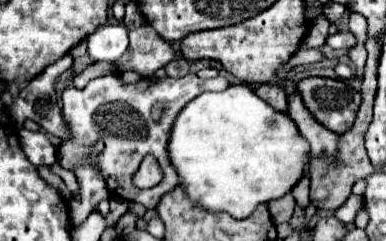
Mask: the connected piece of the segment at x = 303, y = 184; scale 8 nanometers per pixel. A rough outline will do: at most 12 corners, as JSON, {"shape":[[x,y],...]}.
{"shape":[[308,175],[292,189],[298,207],[306,209],[308,203]]}

